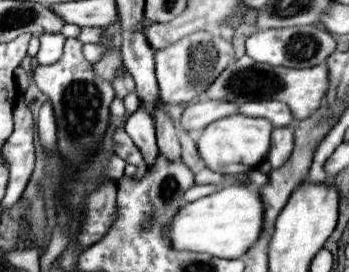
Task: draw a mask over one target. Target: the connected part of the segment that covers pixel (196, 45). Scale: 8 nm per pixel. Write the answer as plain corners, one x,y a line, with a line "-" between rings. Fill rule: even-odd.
197,31
179,39
177,43
155,53
155,75
161,89
161,101
165,105
183,105
195,101
207,91
207,87
217,79
217,75
233,61
233,45
219,35

